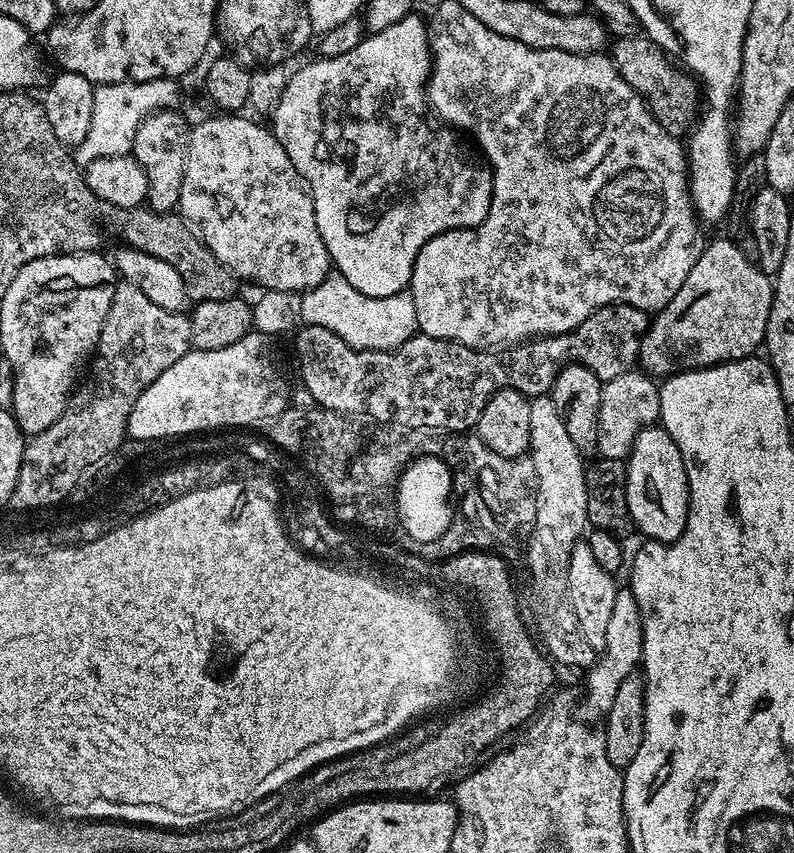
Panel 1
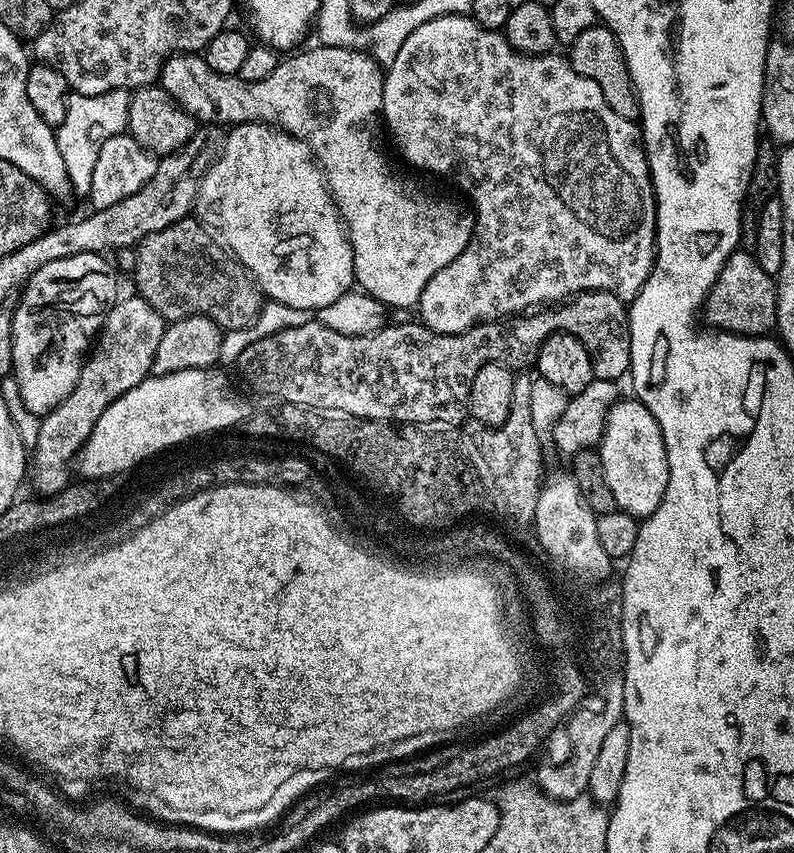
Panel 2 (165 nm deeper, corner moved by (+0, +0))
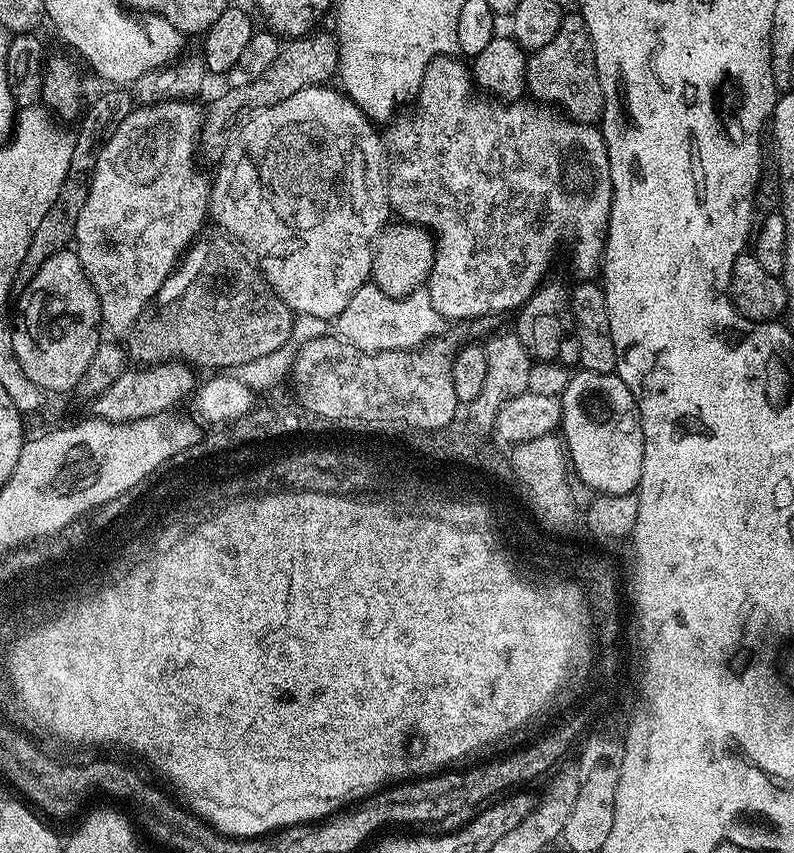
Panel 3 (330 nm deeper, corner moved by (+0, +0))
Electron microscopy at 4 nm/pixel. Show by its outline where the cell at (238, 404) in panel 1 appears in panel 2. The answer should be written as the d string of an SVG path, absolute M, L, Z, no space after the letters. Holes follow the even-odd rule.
M216 366L211 368L195 368L194 370L178 370L174 374L166 374L165 376L149 375L148 379L143 380L138 386L126 390L126 394L119 396L115 402L105 410L102 418L98 418L98 422L94 426L90 438L86 438L86 442L80 447L79 454L76 455L74 461L75 471L85 480L98 480L106 476L113 476L119 472L131 472L133 468L143 464L144 461L152 459L153 456L159 456L160 453L166 450L166 446L174 446L176 440L184 440L184 436L192 436L192 432L203 432L204 428L218 428L219 424L233 424L233 421L240 420L240 415L245 413L246 407L244 403L242 403L242 398L232 396L232 391L229 389L228 384L224 384L222 376L223 371Z

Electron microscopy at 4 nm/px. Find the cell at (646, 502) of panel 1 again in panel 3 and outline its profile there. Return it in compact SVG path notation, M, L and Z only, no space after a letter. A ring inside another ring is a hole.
M593 375L589 380L592 381L584 392L584 401L579 404L578 401L572 400L562 412L562 440L566 445L567 459L575 475L576 472L580 475L581 482L597 488L597 493L605 496L633 495L640 487L644 466L644 435L636 399L626 382L620 380L619 375Z

